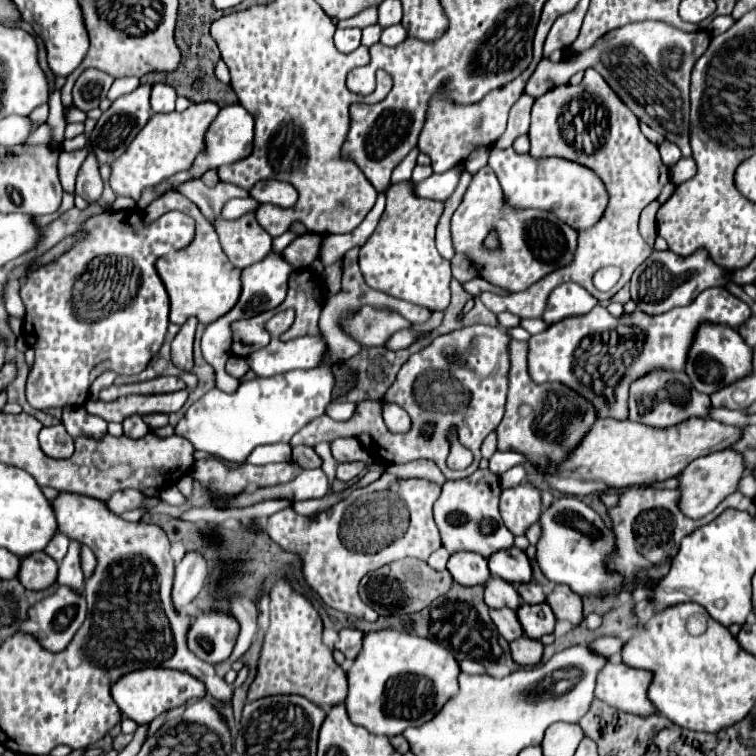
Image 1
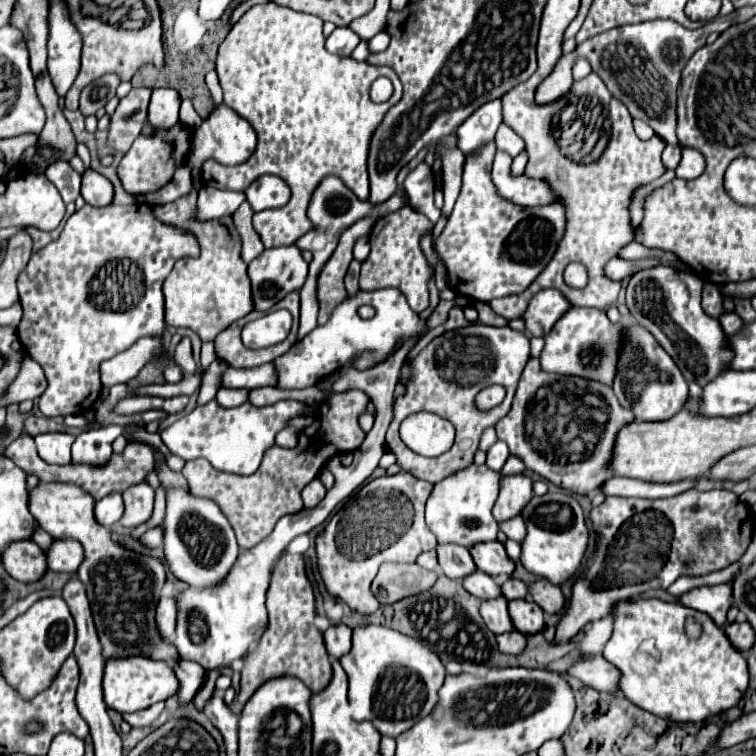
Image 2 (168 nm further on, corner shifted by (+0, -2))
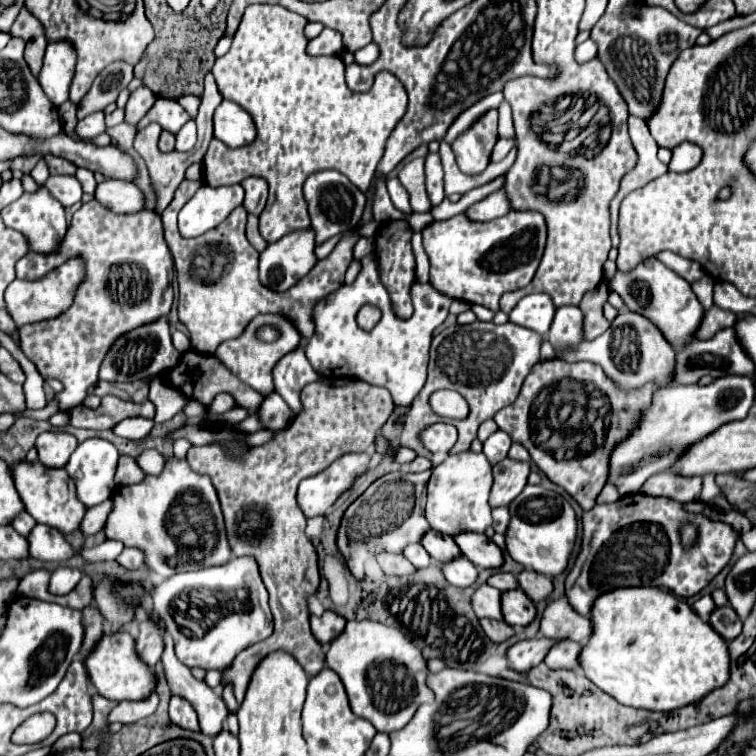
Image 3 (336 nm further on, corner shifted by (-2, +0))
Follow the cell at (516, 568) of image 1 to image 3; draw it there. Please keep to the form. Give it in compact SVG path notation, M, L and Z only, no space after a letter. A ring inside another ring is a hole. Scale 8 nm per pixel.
M459 533L455 543L459 545L461 553L479 569L499 569L503 565L503 551L483 533Z

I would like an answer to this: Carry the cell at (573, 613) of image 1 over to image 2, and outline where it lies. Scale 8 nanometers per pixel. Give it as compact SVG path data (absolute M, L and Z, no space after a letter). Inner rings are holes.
M547 579L533 581L529 585L529 595L545 613L559 613L563 609L563 605L565 605L561 589L557 585L549 583Z

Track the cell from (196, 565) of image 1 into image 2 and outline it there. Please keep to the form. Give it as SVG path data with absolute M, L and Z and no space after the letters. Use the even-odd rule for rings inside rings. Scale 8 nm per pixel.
M175 597L161 599L161 601L157 603L155 619L157 619L157 631L161 631L161 639L171 641L171 637L173 637L173 633L175 633L175 619L177 619Z

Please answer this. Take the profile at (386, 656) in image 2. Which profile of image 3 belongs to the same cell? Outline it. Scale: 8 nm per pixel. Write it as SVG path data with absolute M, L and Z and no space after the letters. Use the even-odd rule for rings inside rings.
M347 621L343 637L327 647L325 663L341 677L353 713L371 721L381 733L403 729L419 705L435 699L435 693L427 687L429 667L421 651L399 629L379 621Z

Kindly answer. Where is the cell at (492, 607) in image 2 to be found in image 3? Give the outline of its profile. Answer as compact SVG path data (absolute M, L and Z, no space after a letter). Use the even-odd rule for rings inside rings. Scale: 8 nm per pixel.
M481 585L473 595L473 609L479 619L503 621L501 613L501 593L489 585Z

